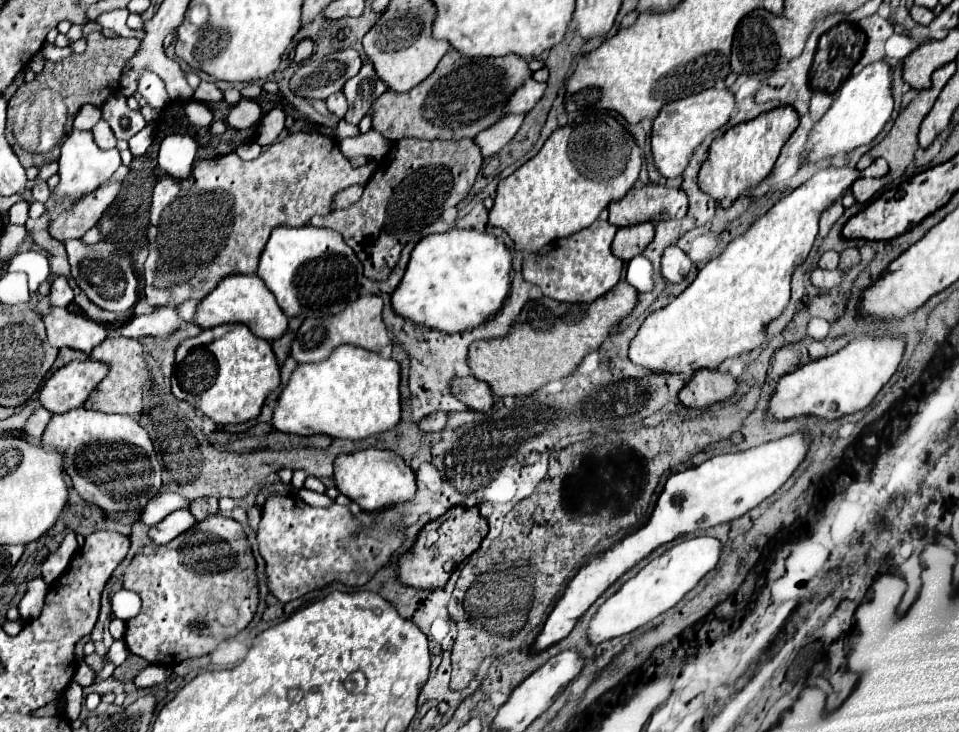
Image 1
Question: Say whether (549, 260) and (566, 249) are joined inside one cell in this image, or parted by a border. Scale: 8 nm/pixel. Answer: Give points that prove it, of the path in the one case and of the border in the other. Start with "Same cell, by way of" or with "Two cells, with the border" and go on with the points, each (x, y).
Same cell, by way of (556, 254)

